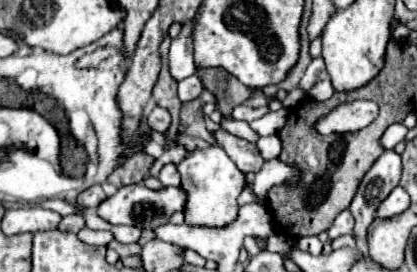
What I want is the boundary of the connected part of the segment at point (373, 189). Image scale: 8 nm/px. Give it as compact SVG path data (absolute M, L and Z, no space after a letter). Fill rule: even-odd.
M385 150L361 180L359 190L349 206L349 210L355 216L353 236L357 240L365 240L367 228L375 218L377 206L399 184L399 180L401 180L401 156L395 150Z

